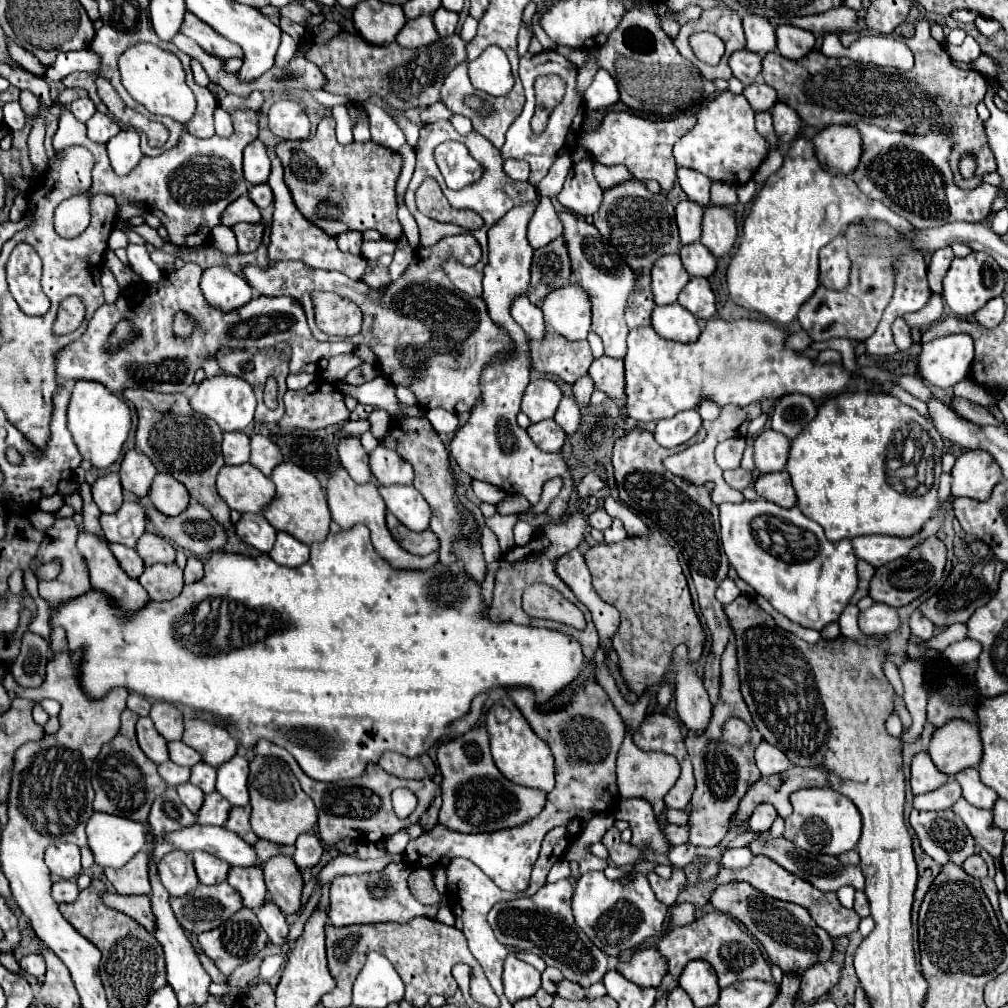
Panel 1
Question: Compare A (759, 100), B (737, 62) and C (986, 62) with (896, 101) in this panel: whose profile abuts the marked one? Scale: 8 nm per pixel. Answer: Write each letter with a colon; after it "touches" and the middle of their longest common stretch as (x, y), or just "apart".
A: touches (772, 87)
B: touches (760, 67)
C: touches (978, 71)

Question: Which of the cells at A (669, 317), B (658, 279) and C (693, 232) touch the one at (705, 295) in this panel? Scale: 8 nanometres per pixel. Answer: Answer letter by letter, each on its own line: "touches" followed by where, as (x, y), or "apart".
A: touches (687, 309)
B: touches (682, 288)
C: apart

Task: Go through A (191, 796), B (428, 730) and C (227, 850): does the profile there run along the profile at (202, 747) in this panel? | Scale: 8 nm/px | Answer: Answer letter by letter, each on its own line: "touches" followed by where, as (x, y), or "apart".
A: apart
B: touches (222, 727)
C: apart

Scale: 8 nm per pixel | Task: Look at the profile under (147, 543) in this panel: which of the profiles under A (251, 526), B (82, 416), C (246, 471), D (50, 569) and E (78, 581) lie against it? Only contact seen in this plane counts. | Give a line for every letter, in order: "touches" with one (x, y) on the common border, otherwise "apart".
A: apart
B: apart
C: apart
D: apart
E: apart

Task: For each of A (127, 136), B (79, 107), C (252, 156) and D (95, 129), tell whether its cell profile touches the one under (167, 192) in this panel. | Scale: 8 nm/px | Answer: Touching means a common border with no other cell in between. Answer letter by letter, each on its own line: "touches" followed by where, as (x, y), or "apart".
A: touches (113, 167)
B: touches (76, 118)
C: touches (242, 162)
D: touches (90, 138)

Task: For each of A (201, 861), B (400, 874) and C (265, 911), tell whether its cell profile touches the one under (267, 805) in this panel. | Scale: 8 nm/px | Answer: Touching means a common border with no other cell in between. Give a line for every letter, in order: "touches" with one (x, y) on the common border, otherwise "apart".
A: apart
B: apart
C: apart

